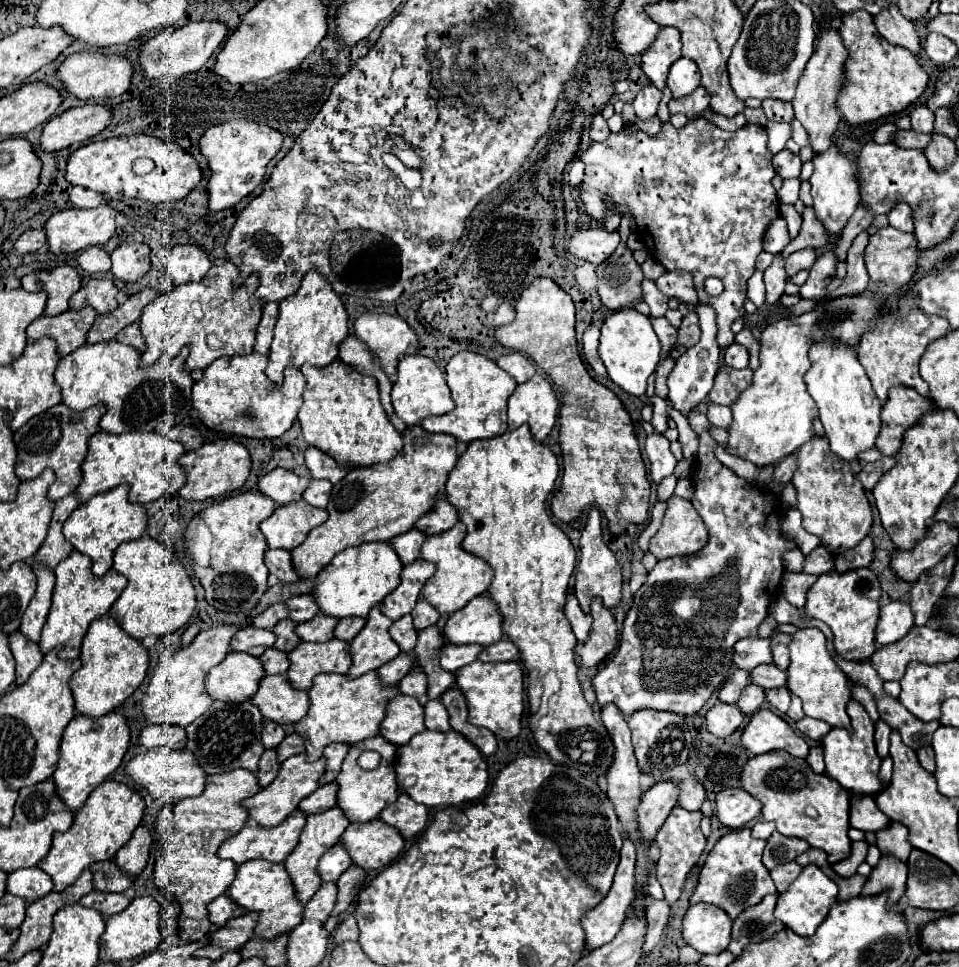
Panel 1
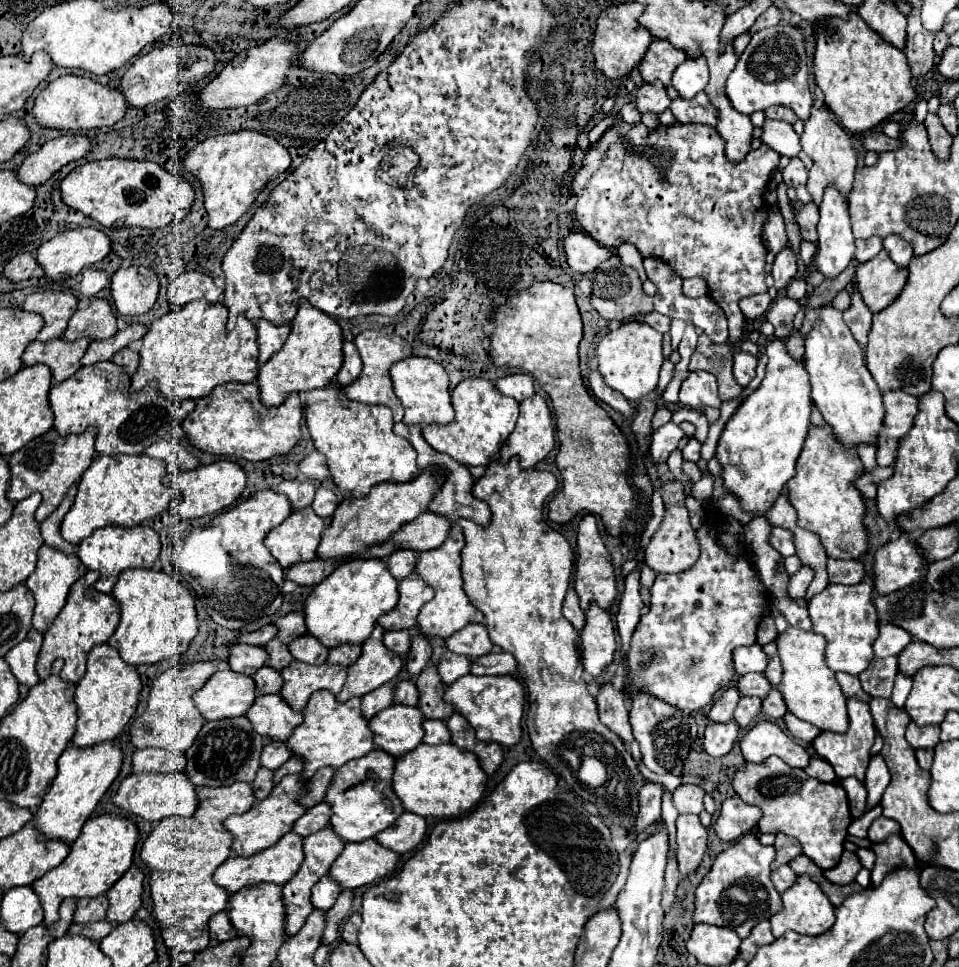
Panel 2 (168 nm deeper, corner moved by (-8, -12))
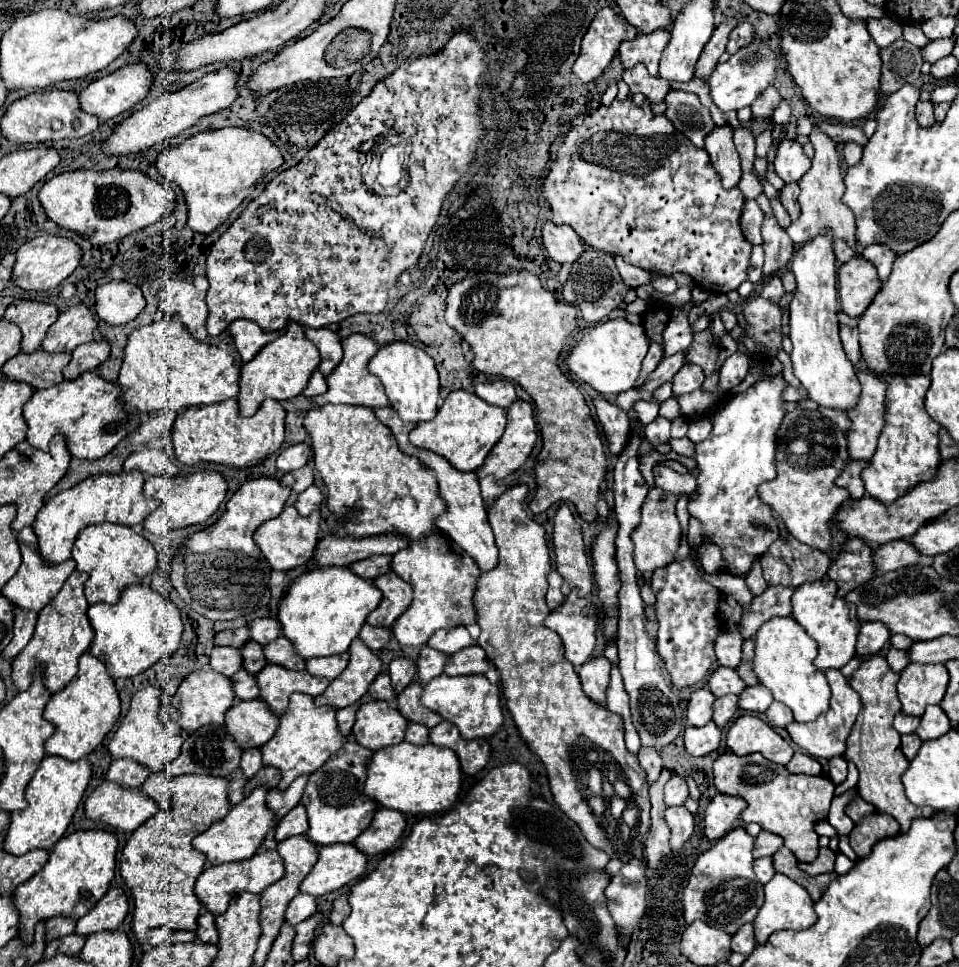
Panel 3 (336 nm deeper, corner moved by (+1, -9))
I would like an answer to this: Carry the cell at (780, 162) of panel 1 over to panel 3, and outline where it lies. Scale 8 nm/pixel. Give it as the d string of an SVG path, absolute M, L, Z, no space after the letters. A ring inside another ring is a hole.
M785 138L777 148L777 158L773 164L775 172L785 182L797 182L811 168L811 158L803 152L803 144Z

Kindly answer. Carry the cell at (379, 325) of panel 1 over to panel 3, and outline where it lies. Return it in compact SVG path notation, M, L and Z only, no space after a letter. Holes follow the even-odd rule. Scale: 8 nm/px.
M351 334L351 336L343 338L341 342L343 342L343 360L337 364L335 372L331 372L325 378L329 390L321 396L315 396L311 402L315 406L325 406L325 404L351 404L351 406L367 406L367 408L387 406L389 400L385 396L381 380L377 376L369 374L369 370L367 370L367 362L379 350L379 344L363 334Z

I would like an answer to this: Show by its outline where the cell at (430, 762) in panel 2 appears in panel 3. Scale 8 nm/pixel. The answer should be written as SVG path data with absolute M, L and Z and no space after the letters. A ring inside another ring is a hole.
M409 724L405 742L373 752L371 760L367 762L367 780L363 792L377 800L383 808L391 808L401 814L441 814L449 810L457 802L461 788L459 760L449 748L427 742L429 730L423 724Z

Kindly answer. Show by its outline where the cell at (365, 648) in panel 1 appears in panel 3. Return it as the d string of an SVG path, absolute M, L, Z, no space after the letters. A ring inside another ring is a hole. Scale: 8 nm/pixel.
M357 638L349 648L349 666L327 686L327 690L313 698L317 706L343 708L357 704L365 694L369 684L381 672L381 660Z

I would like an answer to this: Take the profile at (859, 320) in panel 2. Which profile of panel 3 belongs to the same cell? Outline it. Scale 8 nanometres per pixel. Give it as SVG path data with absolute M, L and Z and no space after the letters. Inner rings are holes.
M841 326L841 344L843 344L843 350L847 354L847 360L857 366L859 360L861 360L861 348L859 348L859 336L857 336L857 330L855 328L849 328L849 326Z

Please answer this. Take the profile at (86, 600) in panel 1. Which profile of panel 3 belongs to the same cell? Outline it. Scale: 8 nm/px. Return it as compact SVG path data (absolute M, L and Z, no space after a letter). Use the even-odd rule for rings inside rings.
M75 570L65 580L61 592L39 612L31 642L23 648L21 656L13 660L11 680L19 692L29 686L31 670L37 664L43 668L43 680L45 680L43 684L51 694L59 692L77 674L77 660L81 658L81 654L89 648L89 644L93 640L93 628L87 620L89 604L87 604L85 594L83 594L85 580L87 580L87 574Z

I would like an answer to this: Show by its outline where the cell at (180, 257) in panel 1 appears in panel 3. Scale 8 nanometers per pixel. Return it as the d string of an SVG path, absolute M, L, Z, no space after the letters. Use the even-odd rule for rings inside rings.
M191 280L167 282L167 286L159 292L159 310L165 316L177 316L189 328L195 340L207 340L205 294L197 292Z

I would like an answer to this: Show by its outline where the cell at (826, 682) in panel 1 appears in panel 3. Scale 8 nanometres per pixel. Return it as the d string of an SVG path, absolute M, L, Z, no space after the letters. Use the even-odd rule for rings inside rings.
M791 616L767 620L757 630L753 672L759 678L759 682L771 690L773 698L777 700L765 710L769 724L785 728L789 722L793 722L793 718L797 722L811 722L829 708L831 690L827 688L825 674L813 666L815 656L817 656L815 640ZM787 706L791 708L793 714L789 712Z

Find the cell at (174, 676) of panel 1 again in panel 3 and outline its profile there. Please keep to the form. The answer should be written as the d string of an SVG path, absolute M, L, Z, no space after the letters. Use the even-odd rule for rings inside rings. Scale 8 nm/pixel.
M173 678L167 684L163 684L163 686L149 686L149 688L143 688L143 690L133 694L131 708L129 708L127 716L121 720L117 732L113 734L113 738L111 738L109 746L107 746L113 760L129 758L129 760L135 760L141 766L145 766L149 772L161 772L163 768L167 768L167 764L171 760L175 760L179 756L181 744L183 744L181 728L175 726L175 724L159 720L161 694L163 692L173 694L179 682L181 682L181 678Z

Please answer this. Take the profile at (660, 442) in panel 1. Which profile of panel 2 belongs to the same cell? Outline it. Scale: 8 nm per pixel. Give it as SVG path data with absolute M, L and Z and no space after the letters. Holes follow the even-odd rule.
M666 423L660 429L656 429L652 433L652 443L650 443L652 461L654 463L666 463L668 455L676 449L676 445L682 437L684 437L684 431L674 423Z

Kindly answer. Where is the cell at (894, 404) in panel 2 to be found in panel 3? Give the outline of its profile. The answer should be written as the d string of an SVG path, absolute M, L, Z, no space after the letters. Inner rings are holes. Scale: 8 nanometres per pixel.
M857 370L861 384L859 404L847 412L851 426L847 432L847 450L855 460L871 460L877 448L877 436L885 426L885 382L867 370Z

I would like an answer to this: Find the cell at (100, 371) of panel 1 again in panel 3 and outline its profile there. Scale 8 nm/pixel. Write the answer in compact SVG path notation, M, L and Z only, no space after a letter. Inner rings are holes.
M85 372L77 380L65 380L47 390L35 390L23 408L23 416L27 422L25 440L33 448L47 450L49 440L55 434L63 434L71 456L83 460L105 456L141 424L137 410L125 412L123 390L113 382L105 382L95 372Z

